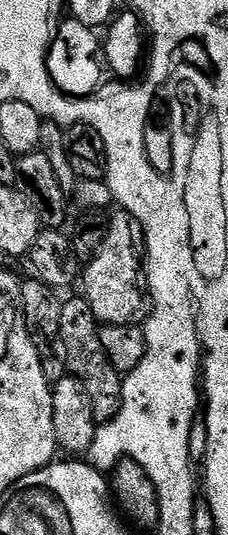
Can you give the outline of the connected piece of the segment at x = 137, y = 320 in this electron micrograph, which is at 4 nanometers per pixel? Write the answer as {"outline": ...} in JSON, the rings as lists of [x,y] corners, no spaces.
{"outline":[[[116,212],[111,215],[106,240],[95,247],[92,263],[82,270],[83,297],[94,308],[97,322],[106,326],[140,326],[147,322],[150,313],[148,275],[144,229],[132,215]]]}

